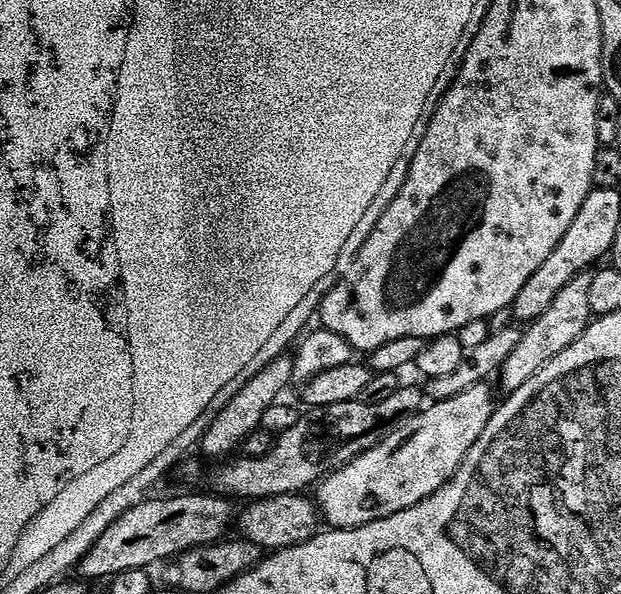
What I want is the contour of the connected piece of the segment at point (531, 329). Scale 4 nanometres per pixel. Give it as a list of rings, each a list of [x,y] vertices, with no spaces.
[[[582,271],[580,275],[573,277],[573,281],[569,281],[569,285],[565,285],[565,289],[561,289],[561,293],[557,293],[553,305],[549,305],[549,309],[545,309],[541,317],[526,324],[517,349],[509,354],[508,360],[497,374],[497,381],[503,386],[504,396],[512,395],[517,389],[521,389],[525,381],[533,381],[533,377],[537,377],[537,373],[541,373],[541,369],[545,369],[545,365],[553,361],[553,357],[565,353],[569,345],[573,345],[587,332],[593,322],[589,309],[589,288],[592,285],[592,272]]]

